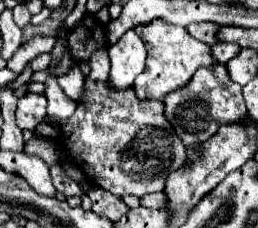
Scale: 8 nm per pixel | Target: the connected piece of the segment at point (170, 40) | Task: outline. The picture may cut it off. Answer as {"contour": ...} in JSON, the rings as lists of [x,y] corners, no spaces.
{"contour":[[[152,20],[148,24],[136,26],[134,30],[136,34],[140,34],[148,50],[146,70],[134,80],[132,86],[140,100],[164,100],[166,94],[184,88],[198,68],[212,68],[216,64],[210,54],[210,46],[202,44],[200,40],[194,40],[182,26],[174,26],[164,20]]]}

